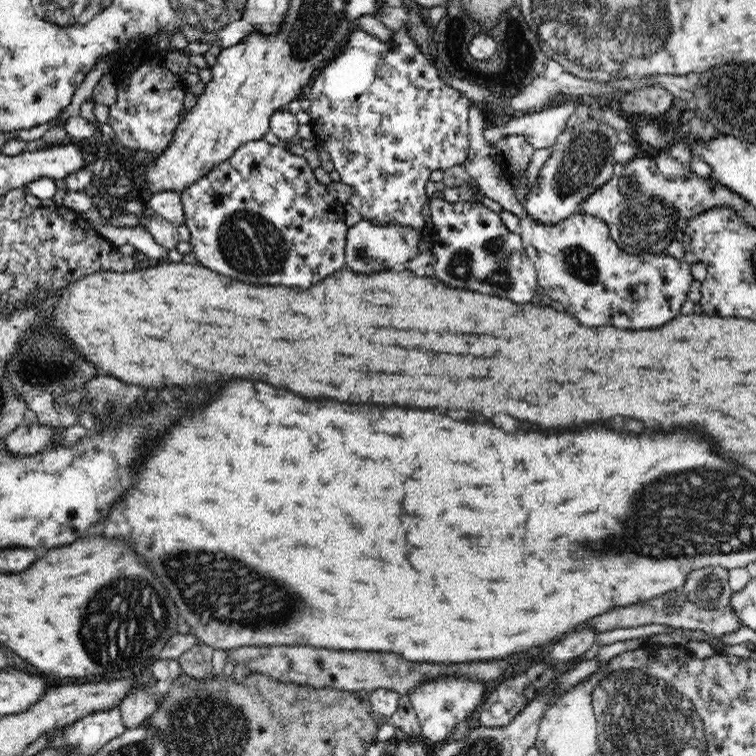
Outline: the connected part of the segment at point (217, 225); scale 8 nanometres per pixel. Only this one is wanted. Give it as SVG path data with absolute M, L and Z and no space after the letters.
M263 138L258 140L247 141L241 144L228 160L224 160L219 166L216 166L207 176L198 180L192 186L181 191L182 205L184 205L184 224L190 230L192 245L192 253L202 266L216 270L224 276L236 278L240 282L246 284L282 284L282 286L300 286L300 288L310 288L312 284L316 284L316 280L330 276L337 270L346 268L344 248L346 248L346 236L348 226L345 223L345 213L347 206L338 201L328 192L326 185L320 184L314 176L312 169L306 158L293 154L286 149L283 144L270 144Z

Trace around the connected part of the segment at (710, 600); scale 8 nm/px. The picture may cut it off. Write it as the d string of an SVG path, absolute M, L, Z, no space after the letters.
M722 567L692 572L681 591L689 602L705 610L719 610L728 606L734 594L729 586L729 571Z

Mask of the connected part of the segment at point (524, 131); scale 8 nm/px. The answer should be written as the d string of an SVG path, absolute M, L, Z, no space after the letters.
M570 97L562 108L542 109L542 112L526 113L520 117L513 116L503 125L489 126L487 124L483 132L484 137L494 149L500 139L512 135L525 136L534 150L553 147L556 138L563 133L566 120L583 102L586 101L581 97Z

